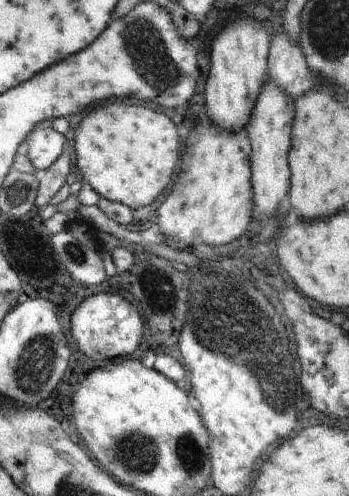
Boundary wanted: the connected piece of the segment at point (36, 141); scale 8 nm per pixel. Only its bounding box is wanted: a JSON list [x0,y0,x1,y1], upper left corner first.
[25,127,65,171]

